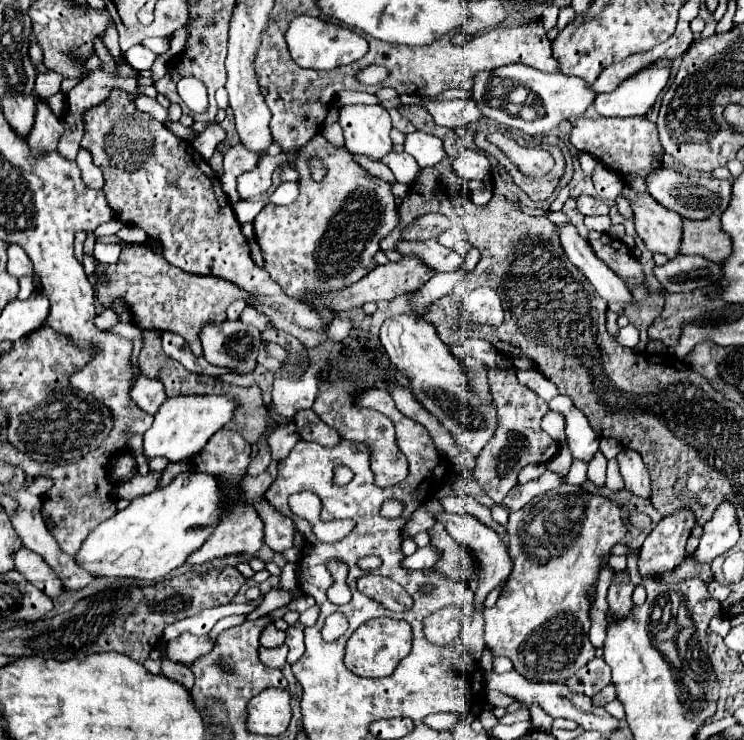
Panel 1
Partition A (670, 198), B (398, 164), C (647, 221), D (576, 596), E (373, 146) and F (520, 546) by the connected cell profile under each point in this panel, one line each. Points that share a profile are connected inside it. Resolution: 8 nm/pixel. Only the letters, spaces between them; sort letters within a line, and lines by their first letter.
A
B
C
D F
E

